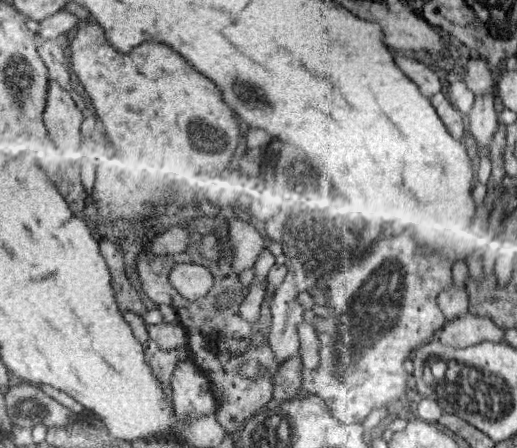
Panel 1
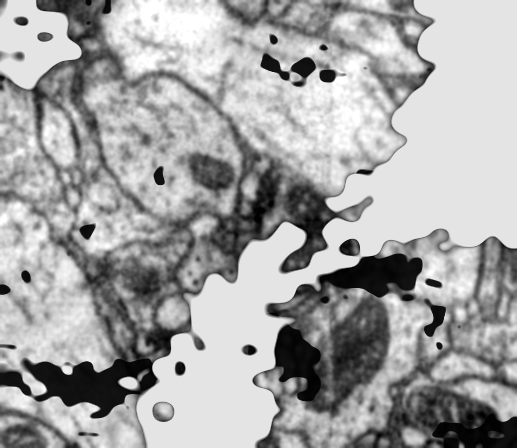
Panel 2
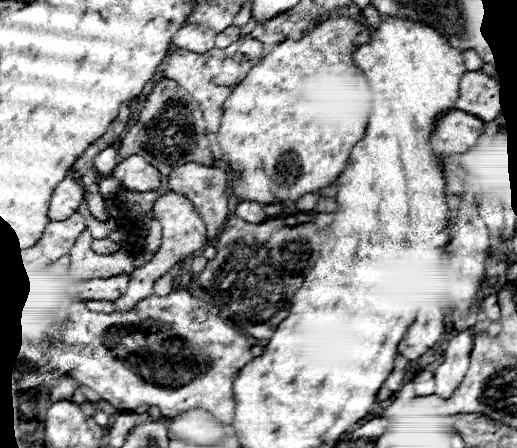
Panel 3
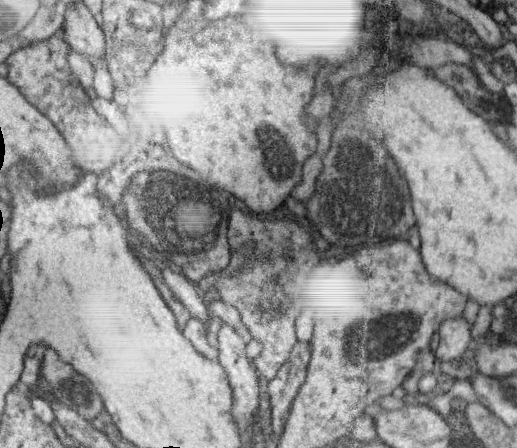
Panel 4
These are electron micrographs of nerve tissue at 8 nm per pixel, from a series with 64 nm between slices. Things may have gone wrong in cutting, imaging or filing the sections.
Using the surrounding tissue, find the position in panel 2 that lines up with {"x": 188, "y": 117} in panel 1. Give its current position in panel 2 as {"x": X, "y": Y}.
{"x": 190, "y": 148}

